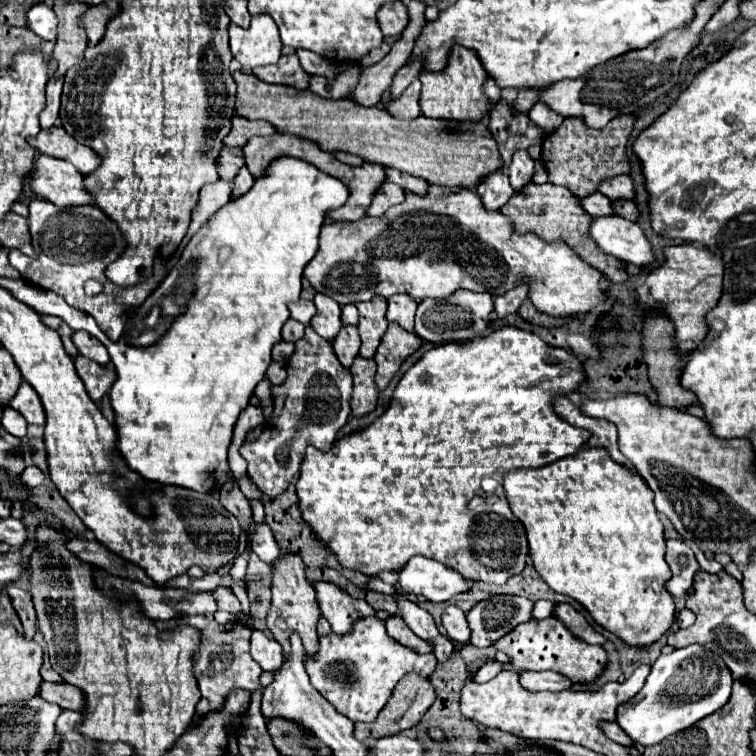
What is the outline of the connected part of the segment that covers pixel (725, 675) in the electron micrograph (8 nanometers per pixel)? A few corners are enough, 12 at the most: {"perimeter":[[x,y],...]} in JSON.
{"perimeter":[[694,643],[658,657],[618,725],[648,747],[722,709],[732,673]]}

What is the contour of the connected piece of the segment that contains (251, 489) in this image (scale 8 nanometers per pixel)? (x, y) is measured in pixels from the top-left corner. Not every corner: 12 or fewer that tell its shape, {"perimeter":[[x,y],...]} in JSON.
{"perimeter":[[236,479],[248,501],[262,501],[264,493],[248,479]]}

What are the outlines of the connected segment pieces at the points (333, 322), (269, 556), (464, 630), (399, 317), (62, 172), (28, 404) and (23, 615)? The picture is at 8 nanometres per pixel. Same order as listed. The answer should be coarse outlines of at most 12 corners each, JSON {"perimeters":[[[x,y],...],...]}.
{"perimeters":[[[316,293],[310,327],[326,341],[338,335],[340,305]],[[254,523],[254,549],[260,561],[272,565],[280,547],[266,523]],[[456,605],[442,613],[450,639],[468,643],[470,627]],[[408,295],[388,301],[386,321],[414,331],[414,313],[418,303]],[[38,155],[28,179],[58,207],[96,205],[70,161]],[[20,385],[10,407],[28,423],[44,425],[38,393]],[[16,585],[6,589],[18,613],[24,635],[36,633],[36,613],[32,595]]]}

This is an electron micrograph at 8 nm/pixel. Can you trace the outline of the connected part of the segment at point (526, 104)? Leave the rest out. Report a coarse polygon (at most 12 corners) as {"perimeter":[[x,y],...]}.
{"perimeter":[[521,89],[512,103],[516,113],[527,113],[539,101],[535,89]]}

